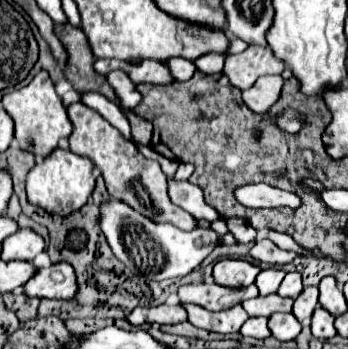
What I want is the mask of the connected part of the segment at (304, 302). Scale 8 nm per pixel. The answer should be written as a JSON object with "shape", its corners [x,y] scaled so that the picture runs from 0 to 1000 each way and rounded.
{"shape":[[[865,834],[865,845],[848,857],[842,903],[871,931],[871,943],[888,943],[899,885],[911,880],[911,845],[917,845],[917,834],[905,834],[905,845],[882,845],[882,834]]]}

